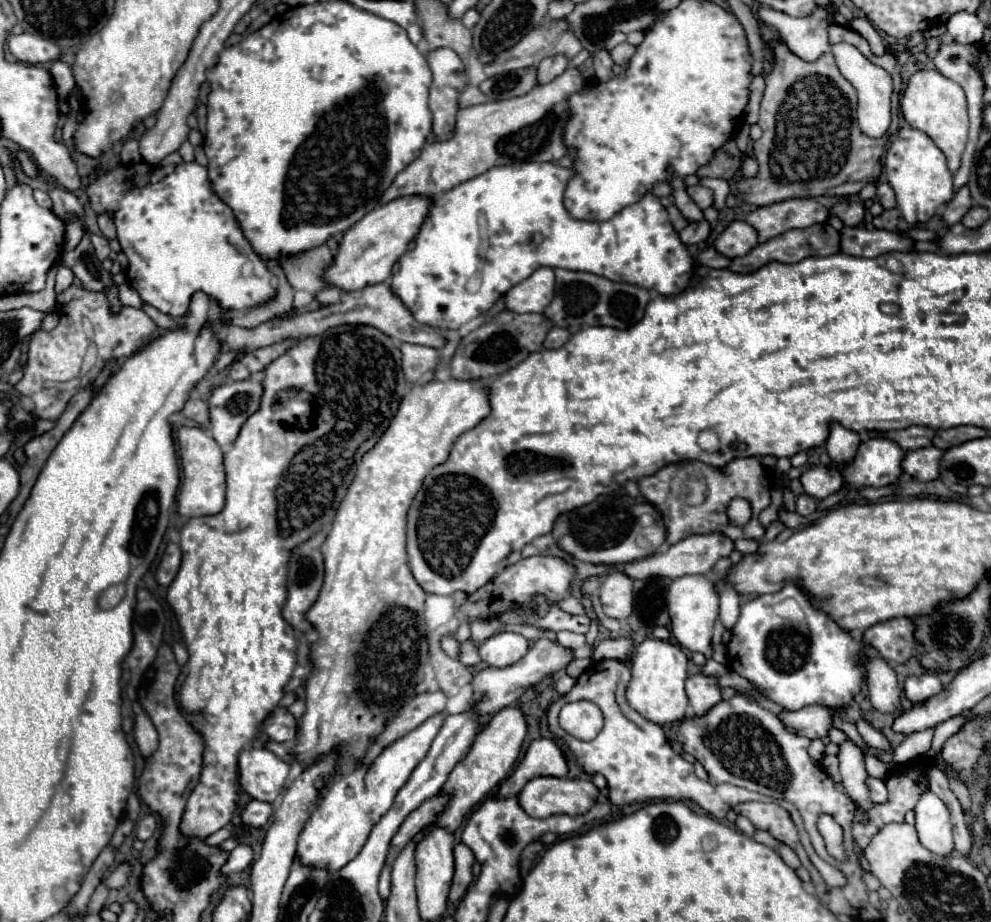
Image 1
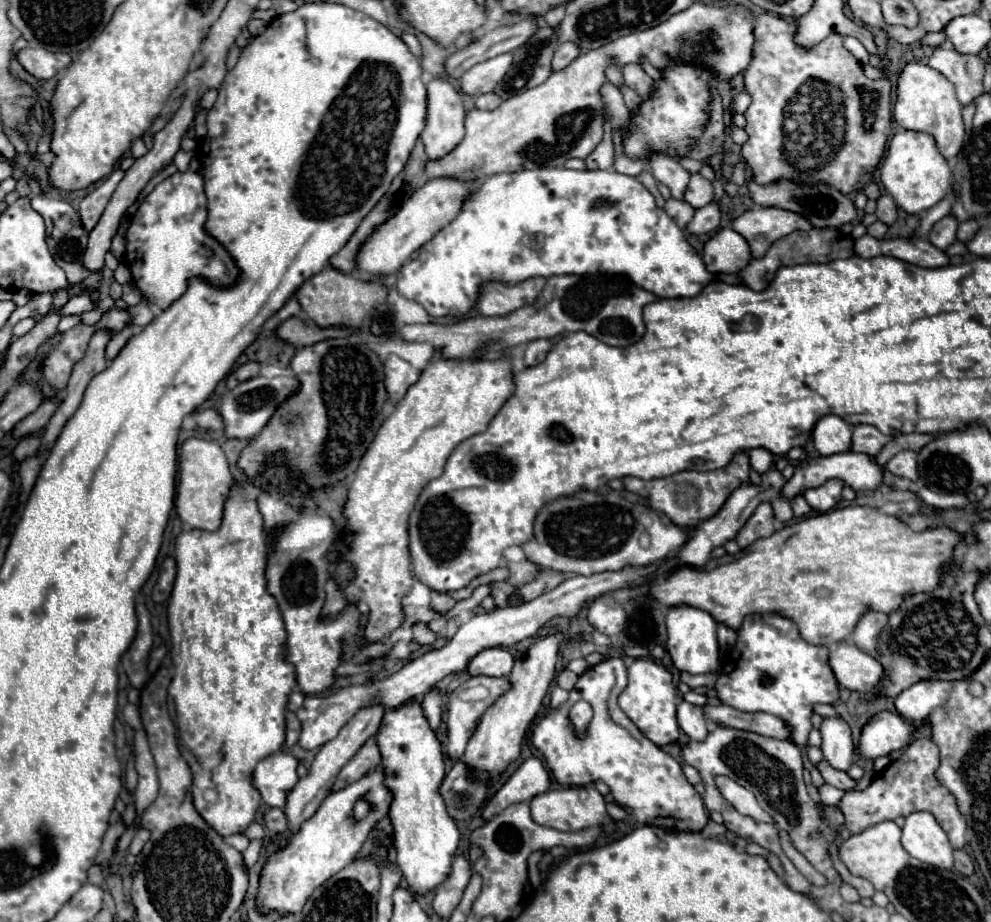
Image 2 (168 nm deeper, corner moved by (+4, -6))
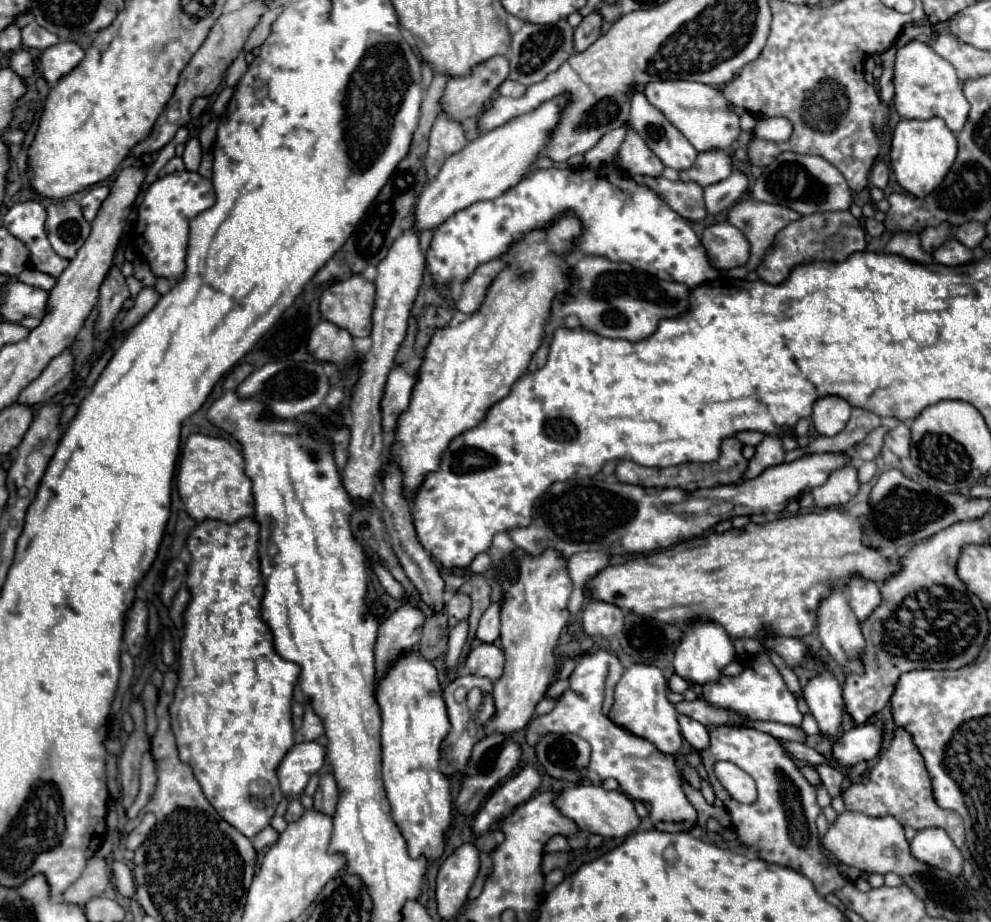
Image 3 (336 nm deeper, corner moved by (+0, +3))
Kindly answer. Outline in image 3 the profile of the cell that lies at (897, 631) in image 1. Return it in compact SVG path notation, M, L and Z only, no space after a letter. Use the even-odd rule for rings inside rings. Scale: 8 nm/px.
M854 574L848 584L848 602L856 614L856 618L862 622L872 614L872 610L880 604L880 586L872 580L862 578L860 574Z

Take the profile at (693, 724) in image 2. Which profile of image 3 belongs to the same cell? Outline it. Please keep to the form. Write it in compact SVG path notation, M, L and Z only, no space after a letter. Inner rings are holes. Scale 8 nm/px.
M680 716L680 734L684 736L684 740L698 752L708 748L708 730L700 724L700 722L692 722L690 718Z

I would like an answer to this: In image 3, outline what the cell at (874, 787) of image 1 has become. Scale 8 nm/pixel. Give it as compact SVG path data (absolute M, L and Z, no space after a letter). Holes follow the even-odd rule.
M780 740L784 750L794 758L794 760L802 760L802 762L808 762L808 764L824 764L824 756L818 754L816 750L804 746L802 742L786 742L786 740Z

